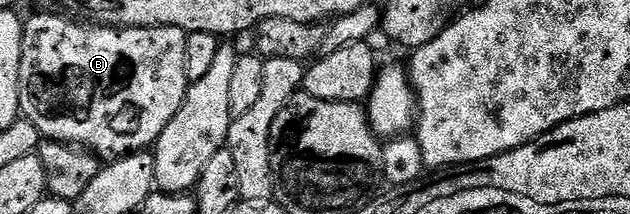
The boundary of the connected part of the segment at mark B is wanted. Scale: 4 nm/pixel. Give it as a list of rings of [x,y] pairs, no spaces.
[[[35,16],[24,23],[20,113],[37,126],[40,137],[78,146],[103,158],[150,149],[185,102],[189,87],[185,74],[187,33],[180,28],[88,26],[63,16]]]

